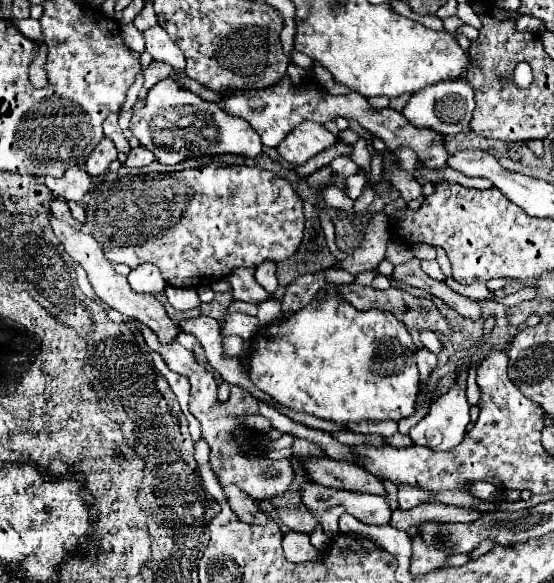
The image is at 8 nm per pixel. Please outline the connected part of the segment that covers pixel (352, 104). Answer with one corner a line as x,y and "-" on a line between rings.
285,75
283,79
279,79
277,83
265,87
265,89
249,89
249,91
233,91
233,93
223,91
219,95
223,101
221,109
229,115
245,119
257,131
257,135
261,137
265,147
277,147
277,143
281,143
281,139
285,139
285,135
303,121
327,123
337,117
345,117
349,121
357,121
363,129
367,129
367,131
375,133
379,139
383,139
387,149
395,151
397,147
409,147
417,153
423,167
445,169
447,151
445,151
445,145
439,143
439,135
435,131
413,127
399,111
393,111
389,107
373,109
363,95
357,95
353,91
347,95
331,95
325,89
321,89
315,79
305,77
301,83
293,85
291,77

